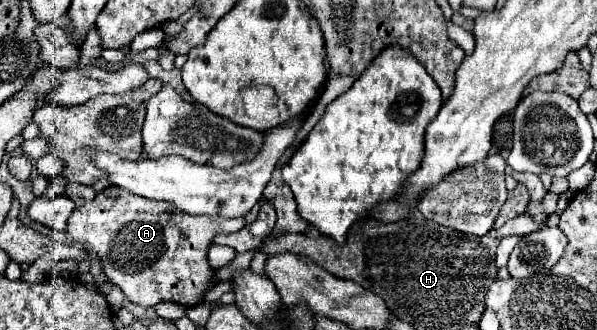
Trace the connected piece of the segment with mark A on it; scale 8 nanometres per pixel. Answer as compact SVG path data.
M108 187L96 195L94 201L76 209L68 221L68 239L82 245L88 253L102 259L106 277L122 289L122 293L142 307L154 307L160 301L172 301L184 307L192 307L204 301L206 293L218 283L216 269L208 263L208 249L214 245L214 237L220 233L234 233L244 227L244 219L226 217L190 217L178 211L170 211L170 203L154 201L130 193L122 187Z

